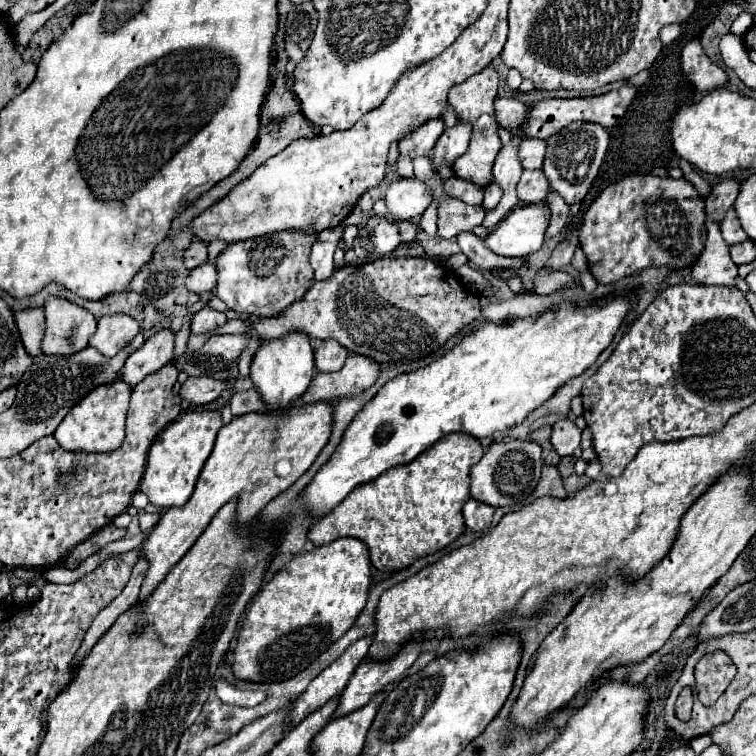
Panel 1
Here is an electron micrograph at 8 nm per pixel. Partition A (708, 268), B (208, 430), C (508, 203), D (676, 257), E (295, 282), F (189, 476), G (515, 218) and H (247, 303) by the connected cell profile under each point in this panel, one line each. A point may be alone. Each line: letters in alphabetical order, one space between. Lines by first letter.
A
B F
C
D
E H
G

